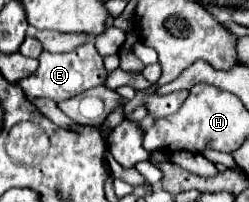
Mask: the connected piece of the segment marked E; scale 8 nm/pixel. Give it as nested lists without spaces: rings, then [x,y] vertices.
[[[89,41],[81,47],[77,47],[75,51],[71,53],[49,53],[49,51],[43,51],[41,57],[39,57],[39,67],[37,71],[31,75],[31,77],[25,77],[19,81],[21,89],[25,91],[27,99],[33,99],[33,97],[49,97],[53,99],[55,103],[61,103],[61,101],[67,101],[71,97],[75,97],[77,93],[85,91],[85,89],[91,89],[91,87],[97,87],[97,85],[103,85],[107,79],[107,71],[103,67],[103,57],[99,55],[99,51],[95,49],[95,45]]]

